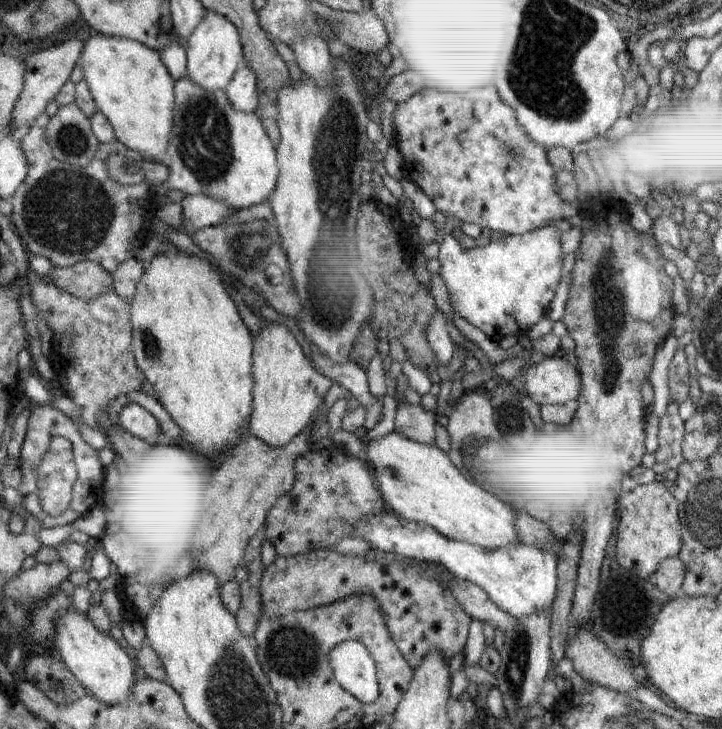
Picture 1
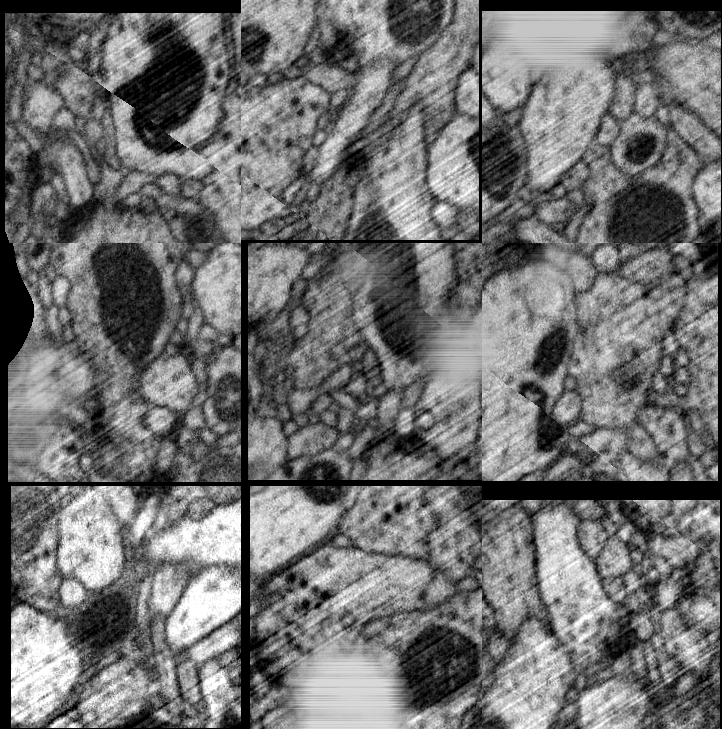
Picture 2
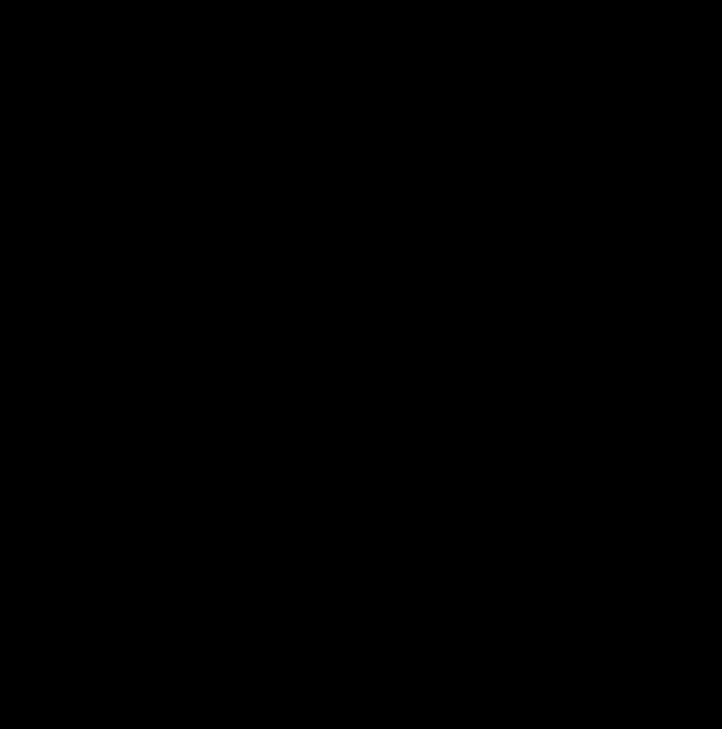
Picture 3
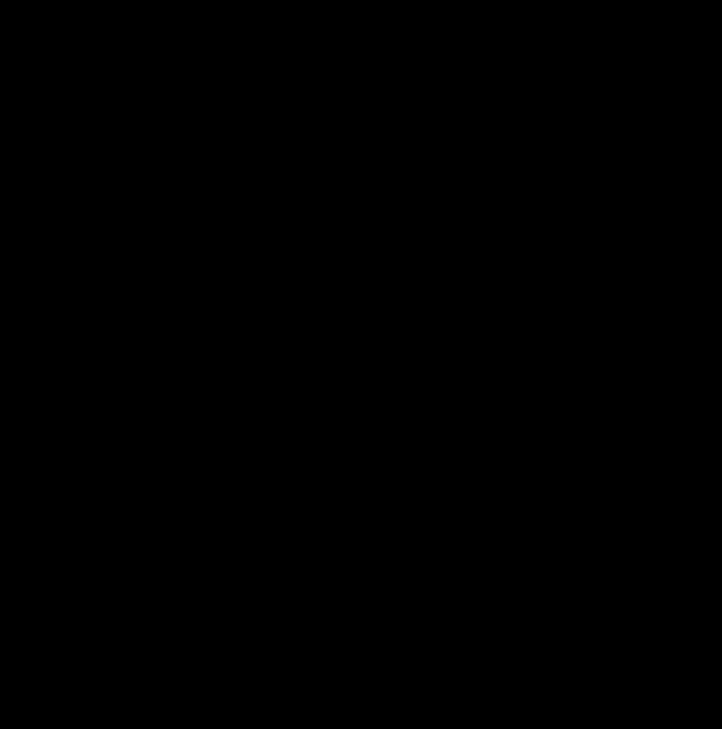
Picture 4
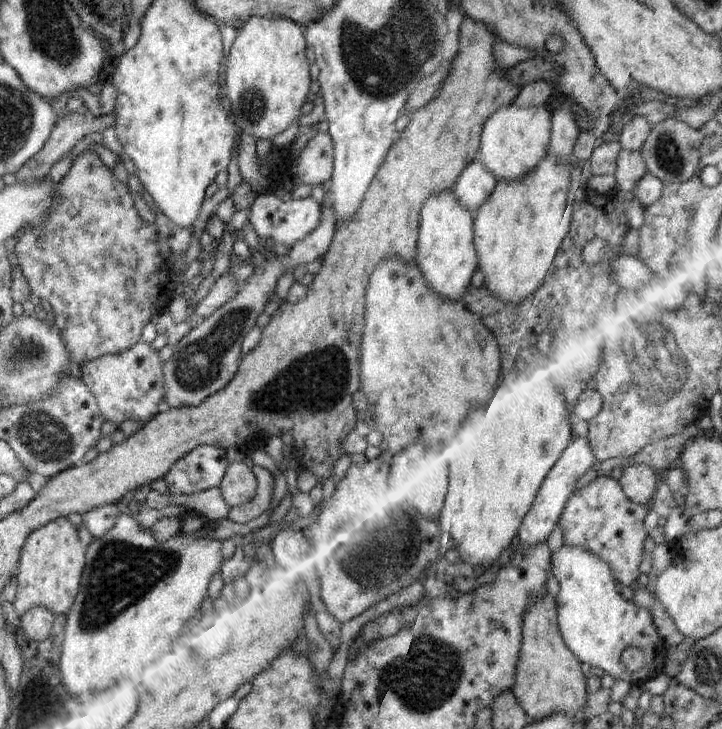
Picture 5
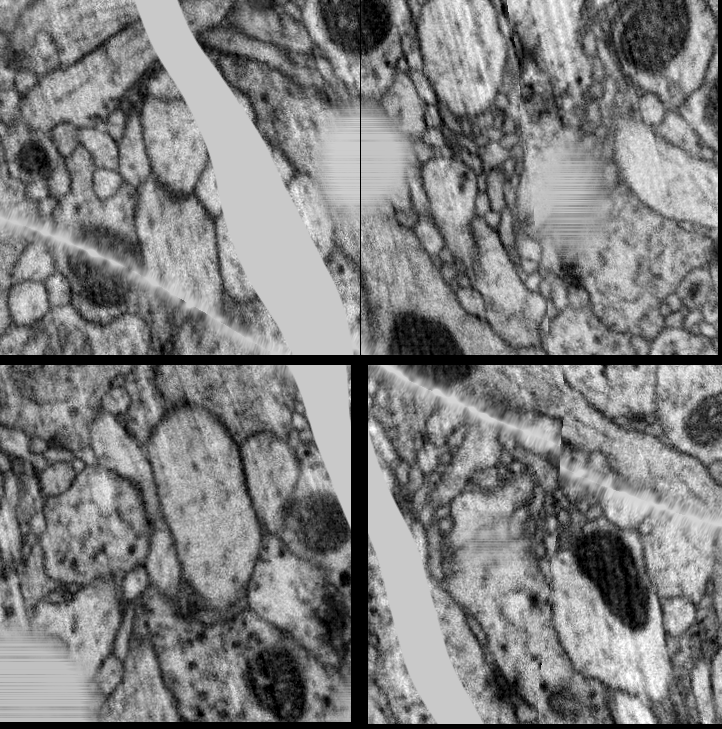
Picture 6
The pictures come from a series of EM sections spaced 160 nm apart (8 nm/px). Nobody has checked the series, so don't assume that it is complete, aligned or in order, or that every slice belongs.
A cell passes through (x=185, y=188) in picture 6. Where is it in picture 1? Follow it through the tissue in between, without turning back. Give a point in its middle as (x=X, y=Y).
(x=213, y=53)

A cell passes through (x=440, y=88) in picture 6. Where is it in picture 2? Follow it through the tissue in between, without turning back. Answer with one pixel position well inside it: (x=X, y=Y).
(x=271, y=1)

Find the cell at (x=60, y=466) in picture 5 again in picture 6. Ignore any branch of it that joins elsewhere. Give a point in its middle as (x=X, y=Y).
(x=709, y=408)

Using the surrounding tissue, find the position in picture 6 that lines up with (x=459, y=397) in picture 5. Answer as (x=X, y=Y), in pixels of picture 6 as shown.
(x=213, y=370)

